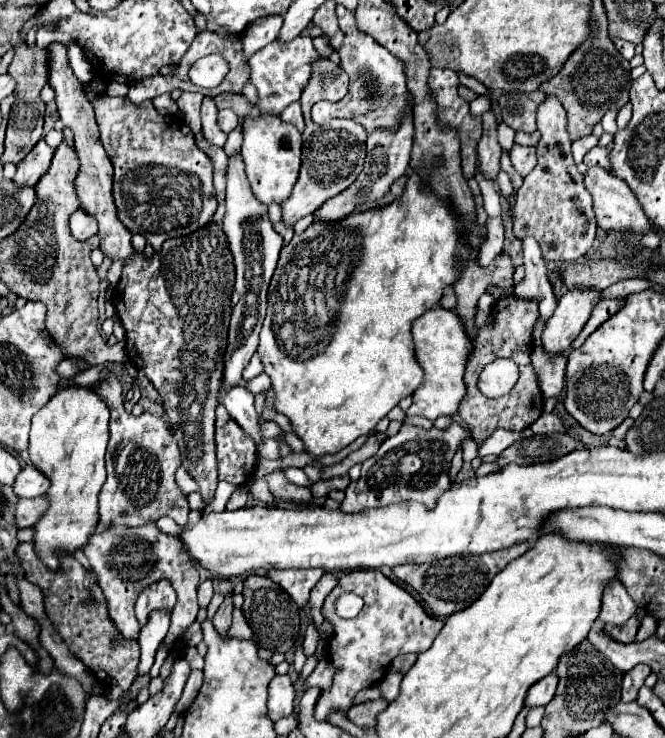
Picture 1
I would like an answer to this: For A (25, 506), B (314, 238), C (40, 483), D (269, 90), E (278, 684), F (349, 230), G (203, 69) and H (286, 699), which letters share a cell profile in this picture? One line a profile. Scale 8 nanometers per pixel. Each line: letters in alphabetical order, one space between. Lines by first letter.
A
B F
C
D
E H
G

